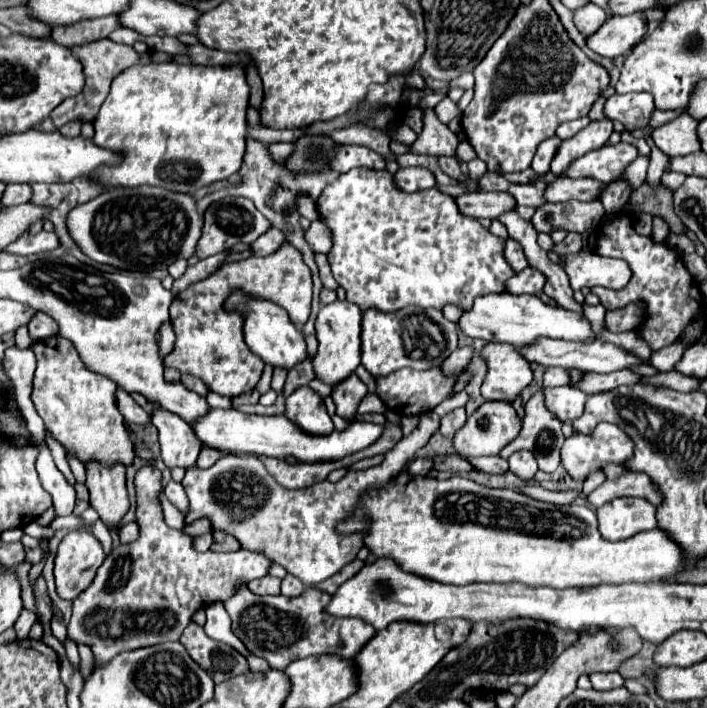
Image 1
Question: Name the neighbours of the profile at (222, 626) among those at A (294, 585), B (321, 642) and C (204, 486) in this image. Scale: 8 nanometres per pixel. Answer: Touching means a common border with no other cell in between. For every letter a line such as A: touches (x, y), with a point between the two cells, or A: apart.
A: apart
B: touches (233, 630)
C: apart

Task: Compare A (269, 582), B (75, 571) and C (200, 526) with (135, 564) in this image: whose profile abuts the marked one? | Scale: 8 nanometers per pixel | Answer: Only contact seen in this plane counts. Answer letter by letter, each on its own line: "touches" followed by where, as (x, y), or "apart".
A: touches (258, 577)
B: touches (91, 580)
C: touches (188, 533)

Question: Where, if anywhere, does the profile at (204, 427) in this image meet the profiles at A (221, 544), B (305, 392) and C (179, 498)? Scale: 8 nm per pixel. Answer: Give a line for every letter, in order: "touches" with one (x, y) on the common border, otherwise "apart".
A: apart
B: touches (303, 429)
C: apart

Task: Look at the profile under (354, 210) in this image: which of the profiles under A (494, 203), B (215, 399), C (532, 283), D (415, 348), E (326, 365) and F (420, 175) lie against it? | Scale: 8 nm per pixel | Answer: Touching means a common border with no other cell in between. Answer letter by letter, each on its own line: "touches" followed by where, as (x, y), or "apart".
A: touches (463, 213)
B: apart
C: touches (507, 280)
D: touches (402, 308)
E: touches (355, 303)
F: touches (408, 191)

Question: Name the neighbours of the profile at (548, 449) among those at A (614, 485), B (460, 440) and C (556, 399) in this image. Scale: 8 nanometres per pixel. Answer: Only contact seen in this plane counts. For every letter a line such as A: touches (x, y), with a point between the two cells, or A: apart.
A: apart
B: touches (513, 439)
C: touches (548, 409)

